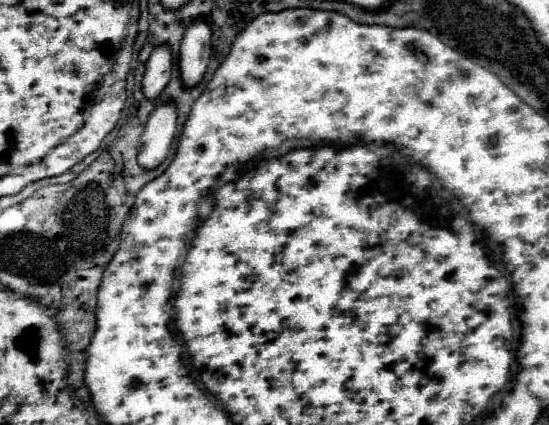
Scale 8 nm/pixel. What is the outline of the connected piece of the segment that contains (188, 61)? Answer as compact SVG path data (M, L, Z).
M203 19L193 21L181 41L179 73L185 89L193 89L205 75L211 57L211 29Z

